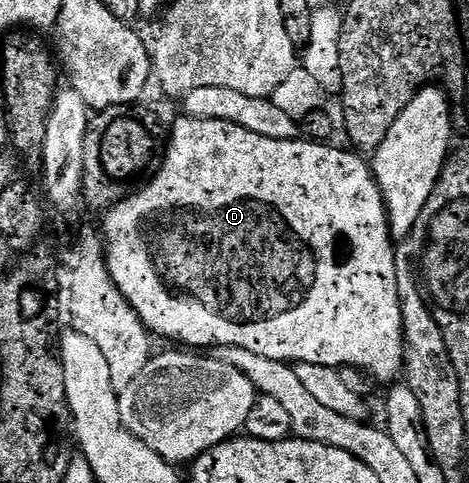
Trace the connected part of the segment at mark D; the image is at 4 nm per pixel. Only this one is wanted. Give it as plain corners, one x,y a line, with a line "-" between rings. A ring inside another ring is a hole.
181,115
179,119
170,128
166,151
163,153
164,161
156,173
151,173
152,181
145,188
138,189
133,196
132,193
125,195
123,200
107,209
105,216
108,217
102,225
109,273
149,333
156,338
165,336
168,340
177,340
180,343
177,345
188,350
241,348
251,350
253,354
262,354
262,358
281,360
283,364
317,364
337,370
354,367
373,381
395,381
404,366
402,306
398,302
396,273
398,249
388,225
384,196
376,184
376,177
372,175
369,161
355,151
343,152
340,148
331,148
333,145
328,142
313,142
303,138
262,138
262,134
250,134
250,130
242,130
242,126
234,122
186,115

